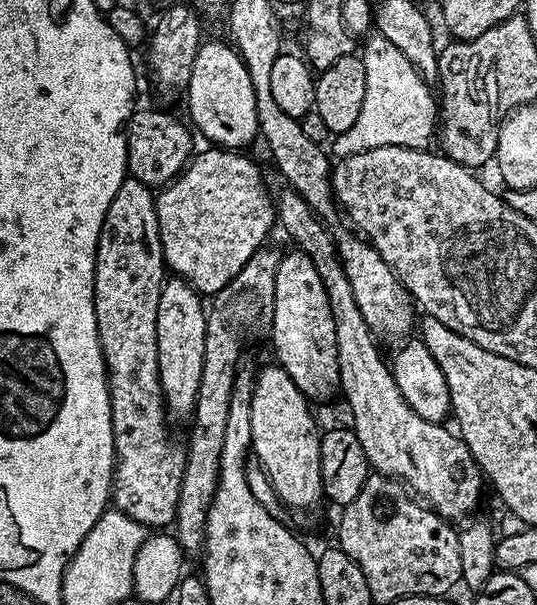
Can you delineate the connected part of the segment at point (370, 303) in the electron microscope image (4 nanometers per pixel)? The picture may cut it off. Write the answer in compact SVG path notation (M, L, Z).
M339 236L337 240L345 275L351 286L351 292L355 296L355 304L359 304L366 322L370 324L376 323L376 318L385 318L386 324L394 326L395 329L407 329L409 317L412 316L414 310L410 295L398 285L399 279L394 267L388 266L381 258L379 251L373 249L372 245L366 244L366 241L360 237L357 238L353 236L340 238Z

